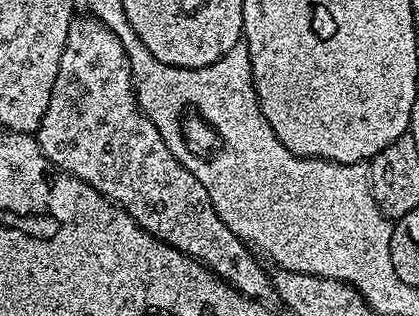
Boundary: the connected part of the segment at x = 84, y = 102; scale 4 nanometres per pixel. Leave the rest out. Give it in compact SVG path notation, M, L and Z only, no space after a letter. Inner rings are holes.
M73 16L66 35L66 47L62 51L62 63L58 63L58 79L54 79L54 91L50 91L50 107L46 107L46 115L42 115L42 123L34 136L40 152L50 159L52 165L94 187L94 191L101 193L106 200L126 210L130 219L150 235L195 261L201 261L211 273L216 273L247 297L268 299L268 296L273 296L269 270L264 270L246 242L222 223L218 211L214 211L214 203L210 203L210 195L206 195L206 187L194 179L179 156L170 153L170 147L166 147L162 135L158 135L158 127L154 127L140 109L136 90L132 88L132 68L126 51L118 35L114 35L114 31L107 29L97 17Z

